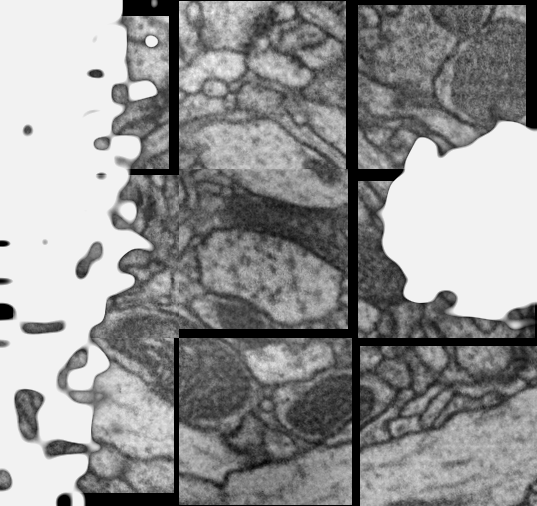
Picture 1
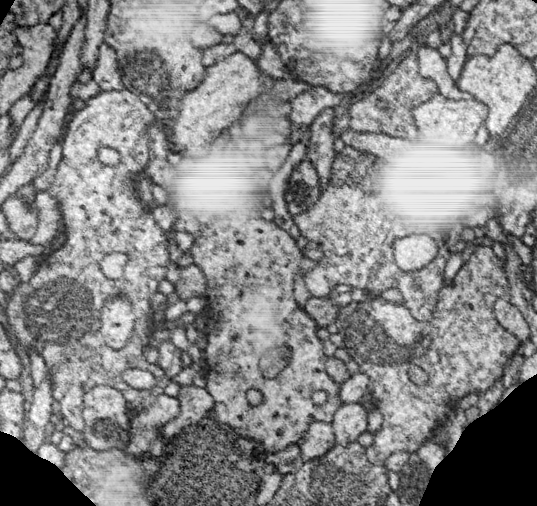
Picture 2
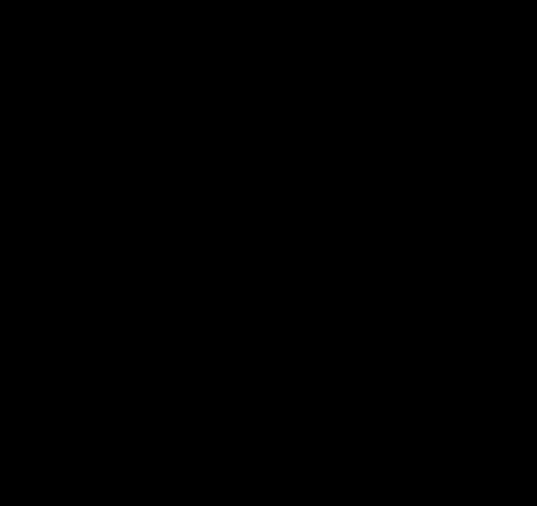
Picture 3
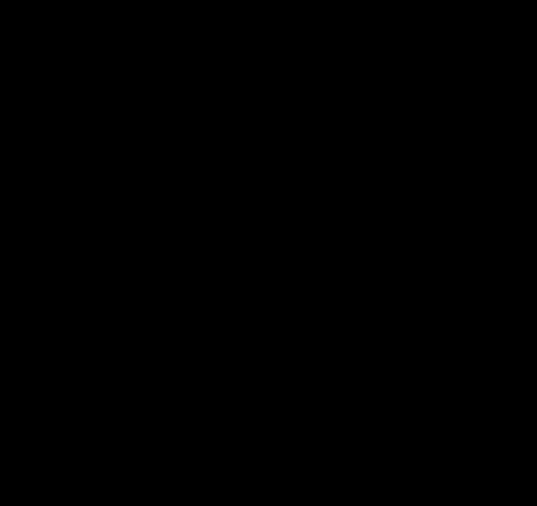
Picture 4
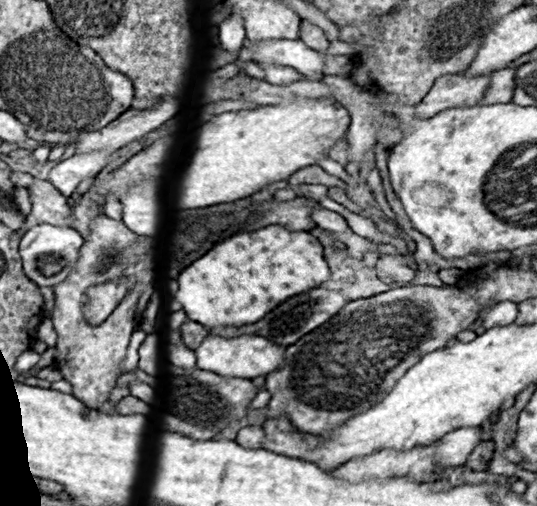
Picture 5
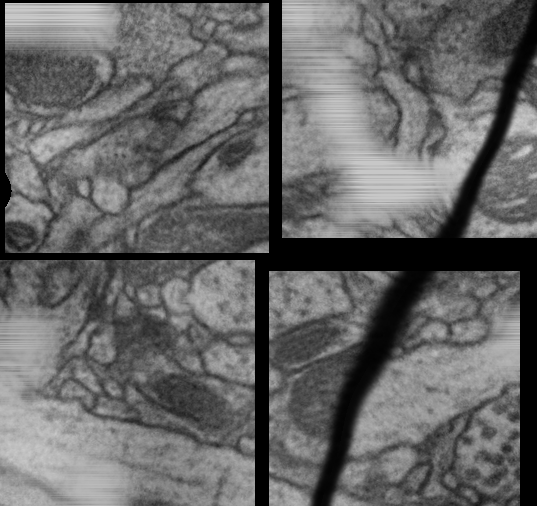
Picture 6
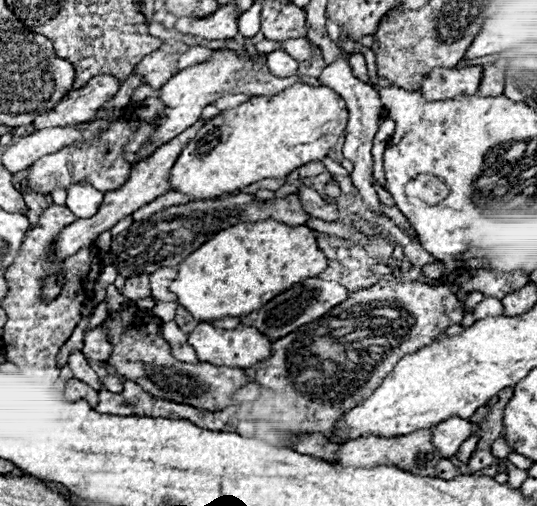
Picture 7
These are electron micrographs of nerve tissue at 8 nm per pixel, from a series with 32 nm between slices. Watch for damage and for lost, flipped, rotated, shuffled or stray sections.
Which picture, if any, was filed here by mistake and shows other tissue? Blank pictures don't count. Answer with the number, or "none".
2

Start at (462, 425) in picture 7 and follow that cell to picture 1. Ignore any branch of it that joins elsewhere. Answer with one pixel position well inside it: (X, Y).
(106, 464)

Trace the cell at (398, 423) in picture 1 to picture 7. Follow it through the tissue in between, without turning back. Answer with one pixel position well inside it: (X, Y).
(108, 404)

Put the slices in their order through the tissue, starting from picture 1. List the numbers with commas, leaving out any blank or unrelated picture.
1, 5, 6, 7

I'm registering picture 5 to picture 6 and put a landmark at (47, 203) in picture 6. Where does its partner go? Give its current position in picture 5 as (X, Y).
(77, 229)

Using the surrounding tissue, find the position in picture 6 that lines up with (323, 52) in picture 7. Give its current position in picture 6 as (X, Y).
(378, 52)

